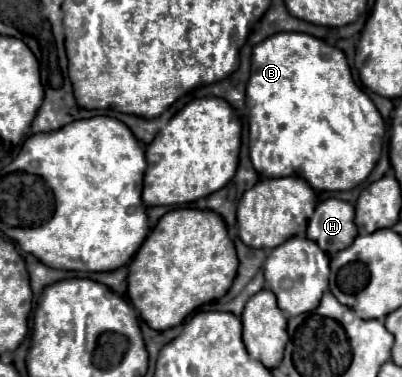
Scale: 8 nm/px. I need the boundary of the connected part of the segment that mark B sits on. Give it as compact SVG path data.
M279 32L275 36L269 36L261 44L257 44L253 48L253 56L251 56L251 76L247 82L247 94L245 96L247 96L247 108L249 108L249 154L251 154L251 162L253 162L255 170L261 176L267 176L267 178L299 176L299 178L307 180L311 184L311 188L315 188L315 190L327 190L327 192L351 190L351 188L359 186L371 174L373 166L377 164L377 160L381 156L385 124L383 124L379 110L375 108L371 98L353 82L345 54L337 46L331 46L331 44L327 44L315 36L301 34L301 32Z

